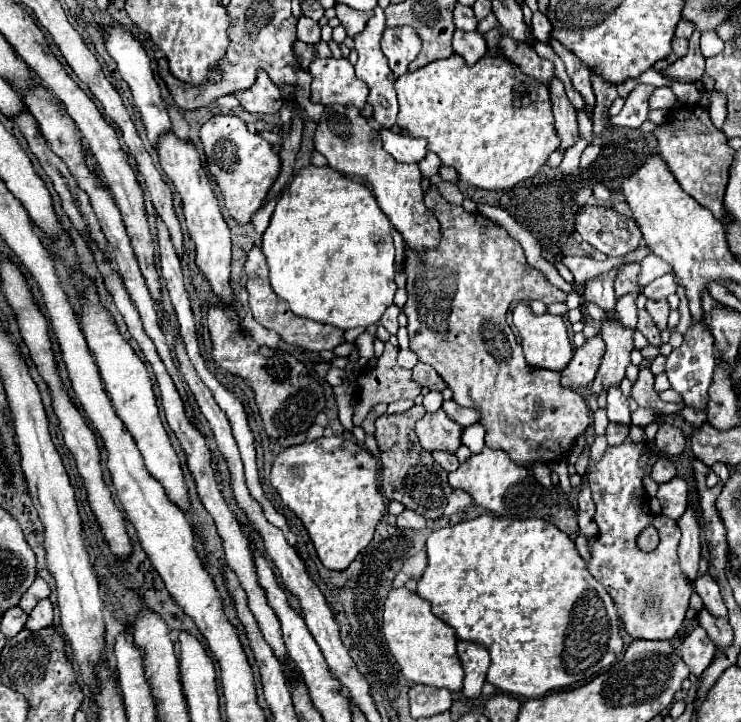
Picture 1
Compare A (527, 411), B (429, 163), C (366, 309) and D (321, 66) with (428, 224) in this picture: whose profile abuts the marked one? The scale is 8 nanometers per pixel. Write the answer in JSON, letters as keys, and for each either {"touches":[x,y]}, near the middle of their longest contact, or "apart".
{"A":{"touches":[439,226]},"B":{"touches":[420,170]},"C":{"touches":[379,207]},"D":{"touches":[344,105]}}

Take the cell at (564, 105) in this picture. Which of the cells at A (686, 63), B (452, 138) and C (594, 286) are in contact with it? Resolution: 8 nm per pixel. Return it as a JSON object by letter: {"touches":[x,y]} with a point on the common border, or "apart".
{"A":"apart","B":{"touches":[553,119]},"C":"apart"}

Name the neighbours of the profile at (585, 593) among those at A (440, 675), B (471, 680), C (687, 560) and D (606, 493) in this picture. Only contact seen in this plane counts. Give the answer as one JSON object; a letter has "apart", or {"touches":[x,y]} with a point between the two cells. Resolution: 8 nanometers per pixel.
{"A":{"touches":[437,616]},"B":{"touches":[481,646]},"C":"apart","D":{"touches":[607,592]}}

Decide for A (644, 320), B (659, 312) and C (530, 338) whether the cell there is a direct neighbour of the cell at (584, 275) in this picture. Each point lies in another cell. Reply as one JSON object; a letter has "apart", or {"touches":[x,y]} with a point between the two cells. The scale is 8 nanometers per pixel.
{"A":"apart","B":"apart","C":"apart"}

